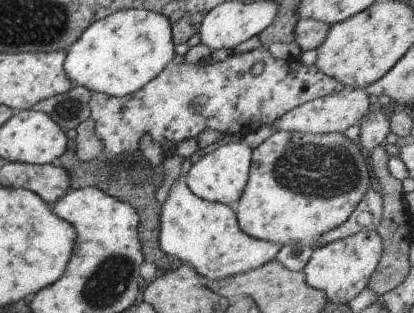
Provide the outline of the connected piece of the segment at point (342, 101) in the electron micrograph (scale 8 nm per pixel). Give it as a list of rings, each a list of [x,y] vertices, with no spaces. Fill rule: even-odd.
[[[343,88],[337,94],[325,96],[301,104],[279,116],[272,126],[275,131],[299,132],[299,134],[335,134],[343,133],[353,124],[360,123],[373,107],[369,104],[368,95],[363,89]]]

